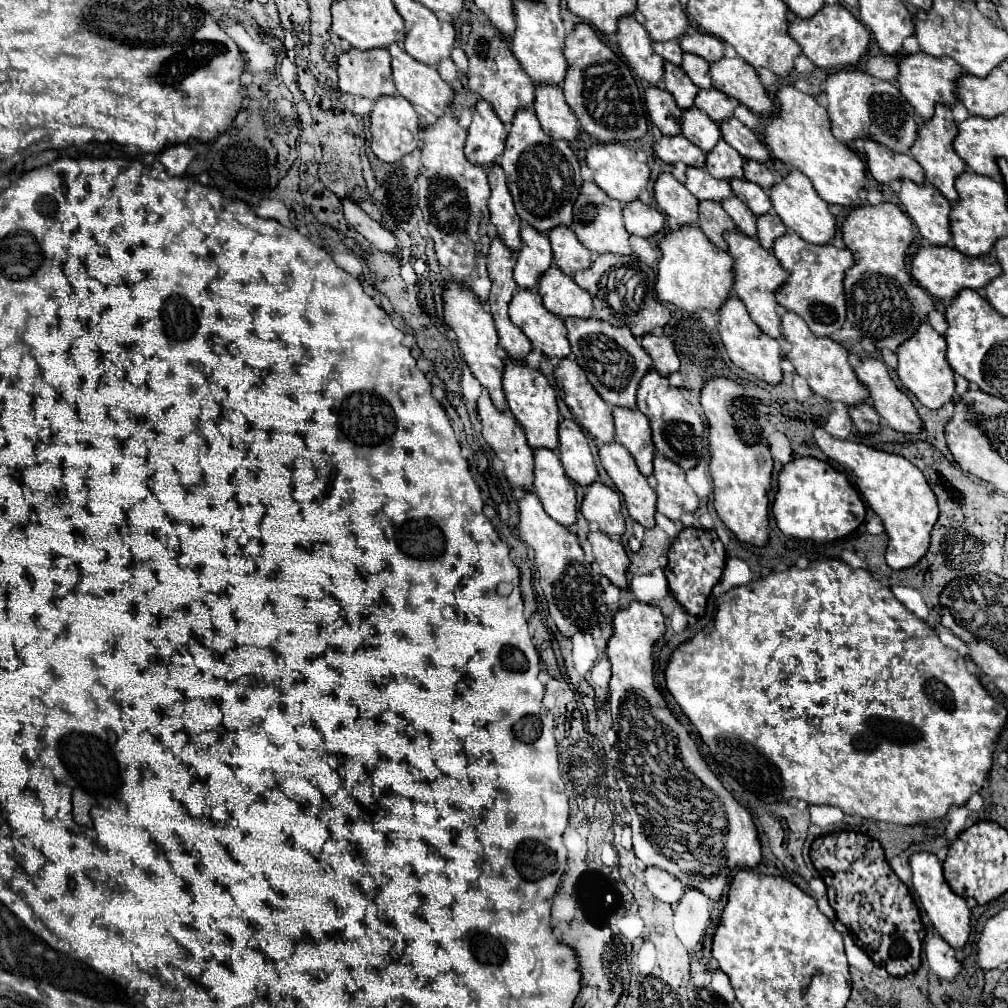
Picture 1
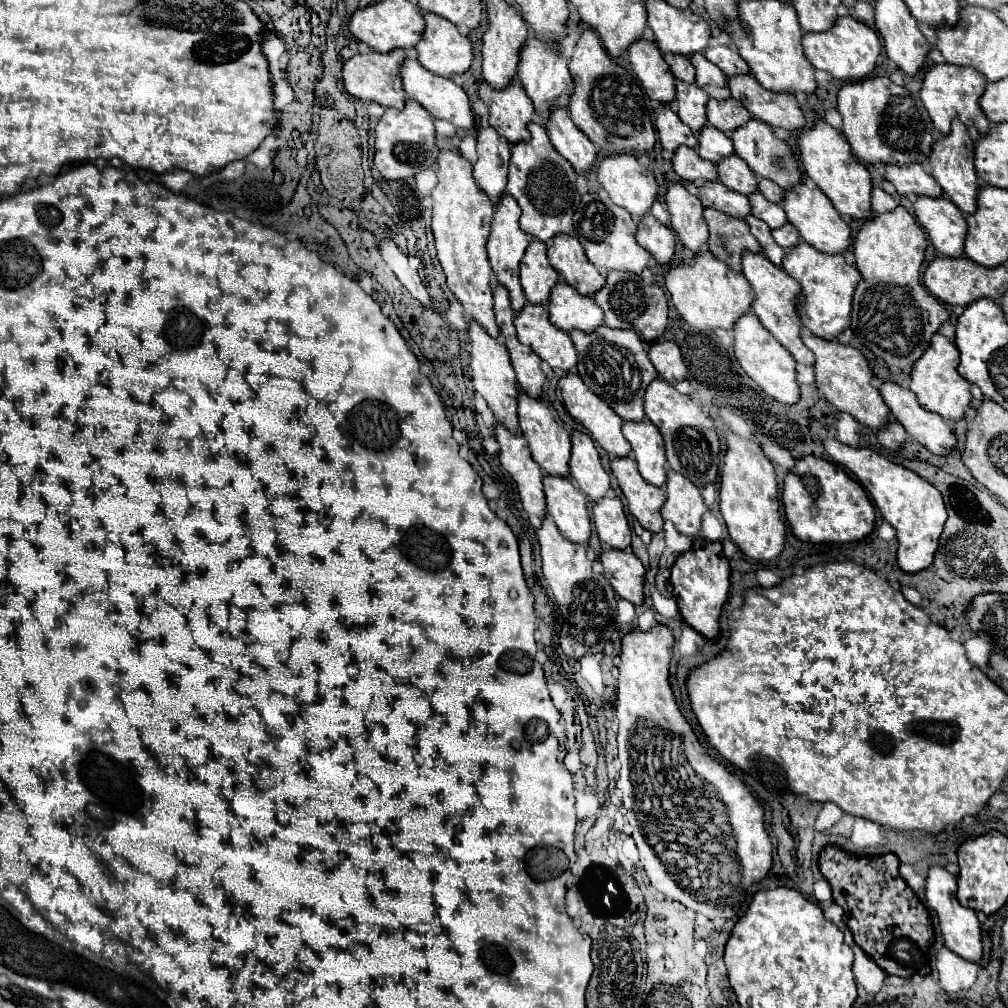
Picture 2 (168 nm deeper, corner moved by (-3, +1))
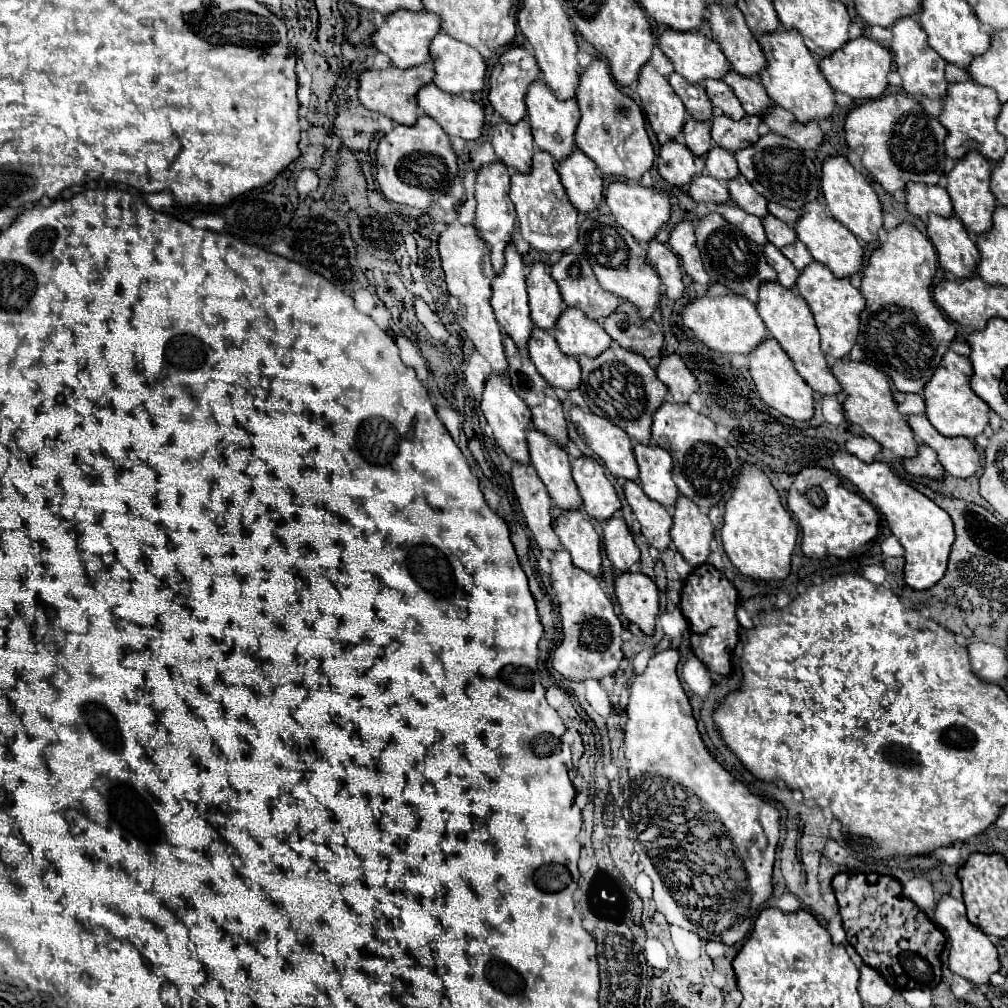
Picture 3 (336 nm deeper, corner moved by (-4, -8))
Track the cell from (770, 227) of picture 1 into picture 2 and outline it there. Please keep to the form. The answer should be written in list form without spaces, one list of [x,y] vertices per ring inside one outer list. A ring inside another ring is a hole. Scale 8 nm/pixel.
[[[786,222],[784,226],[772,230],[772,238],[774,238],[776,244],[782,246],[784,250],[788,250],[788,248],[792,248],[792,246],[796,246],[796,244],[800,242],[800,234],[798,234],[796,228],[794,228],[792,224],[788,224],[788,222]]]

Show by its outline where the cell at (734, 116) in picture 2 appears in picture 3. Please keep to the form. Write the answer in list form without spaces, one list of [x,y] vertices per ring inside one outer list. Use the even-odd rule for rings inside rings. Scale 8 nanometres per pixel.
[[[719,115],[711,121],[711,137],[719,147],[735,153],[753,145],[759,139],[759,123],[761,121],[757,121],[757,117],[749,115],[745,115],[741,121],[733,121],[725,115]]]

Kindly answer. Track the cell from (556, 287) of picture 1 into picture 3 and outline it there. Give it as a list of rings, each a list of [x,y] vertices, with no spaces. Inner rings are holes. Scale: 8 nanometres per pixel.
[[[565,309],[551,333],[569,357],[597,357],[613,343],[605,329],[597,321],[589,321],[579,309]]]

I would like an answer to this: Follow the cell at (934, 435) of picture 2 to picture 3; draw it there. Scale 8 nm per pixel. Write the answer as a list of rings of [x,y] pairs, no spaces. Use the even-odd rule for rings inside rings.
[[[911,415],[907,417],[909,425],[915,429],[915,435],[921,439],[921,443],[929,445],[933,451],[937,451],[937,457],[941,459],[941,465],[945,471],[953,477],[973,477],[981,469],[981,457],[975,449],[975,443],[965,437],[943,437],[925,415]]]

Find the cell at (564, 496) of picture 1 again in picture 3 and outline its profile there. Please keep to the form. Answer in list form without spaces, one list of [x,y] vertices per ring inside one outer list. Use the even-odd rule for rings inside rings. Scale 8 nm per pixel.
[[[553,507],[553,529],[561,541],[561,547],[573,557],[573,563],[593,577],[599,577],[601,545],[599,535],[587,517],[581,511],[561,513],[561,509]]]

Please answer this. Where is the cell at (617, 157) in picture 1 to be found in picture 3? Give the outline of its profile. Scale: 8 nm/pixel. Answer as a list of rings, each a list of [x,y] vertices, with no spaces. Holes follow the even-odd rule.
[[[611,183],[607,193],[605,193],[605,201],[611,209],[611,215],[615,217],[615,221],[629,231],[635,241],[647,245],[659,229],[663,229],[669,221],[669,213],[671,213],[671,203],[667,199],[667,195],[661,189],[655,187],[643,187],[643,185],[627,185],[627,183]]]

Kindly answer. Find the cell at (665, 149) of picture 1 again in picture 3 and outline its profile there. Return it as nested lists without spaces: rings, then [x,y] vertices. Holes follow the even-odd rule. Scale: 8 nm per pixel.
[[[709,175],[695,177],[695,179],[691,181],[687,193],[689,193],[697,203],[731,203],[727,185],[719,183],[717,179],[713,179],[713,177],[709,177]]]

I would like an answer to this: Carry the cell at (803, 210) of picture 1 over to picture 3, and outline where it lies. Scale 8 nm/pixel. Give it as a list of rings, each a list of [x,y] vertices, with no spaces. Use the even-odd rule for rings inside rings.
[[[813,201],[813,203],[805,205],[803,215],[795,223],[795,233],[797,233],[797,239],[807,245],[813,259],[827,265],[833,271],[835,277],[843,279],[843,277],[851,277],[853,273],[861,271],[861,267],[863,267],[863,247],[859,245],[857,237],[849,229],[845,229],[839,221],[835,221],[827,213],[827,207],[823,203]]]

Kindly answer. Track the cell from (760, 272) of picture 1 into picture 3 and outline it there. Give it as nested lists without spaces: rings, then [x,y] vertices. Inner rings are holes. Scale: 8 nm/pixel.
[[[765,283],[759,289],[757,311],[763,319],[769,335],[773,339],[777,339],[781,349],[789,355],[789,359],[793,361],[795,369],[805,379],[805,383],[819,395],[839,395],[841,385],[835,379],[835,375],[831,373],[831,367],[827,365],[827,359],[819,349],[819,333],[817,333],[813,315],[809,313],[807,301],[801,295],[795,295],[793,291],[785,289],[779,283]]]

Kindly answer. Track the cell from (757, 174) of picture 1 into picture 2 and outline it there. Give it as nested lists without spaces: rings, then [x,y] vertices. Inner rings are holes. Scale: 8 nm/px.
[[[760,178],[760,180],[758,180],[758,190],[760,190],[770,202],[776,202],[776,204],[784,198],[784,190],[782,190],[778,184],[774,184],[772,180],[766,180],[766,178]]]

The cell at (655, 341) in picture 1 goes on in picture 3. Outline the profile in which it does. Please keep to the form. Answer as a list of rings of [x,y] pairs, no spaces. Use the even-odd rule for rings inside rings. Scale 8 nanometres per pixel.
[[[665,355],[657,367],[657,377],[667,385],[675,403],[687,403],[689,397],[699,391],[693,373],[685,367],[679,355]]]

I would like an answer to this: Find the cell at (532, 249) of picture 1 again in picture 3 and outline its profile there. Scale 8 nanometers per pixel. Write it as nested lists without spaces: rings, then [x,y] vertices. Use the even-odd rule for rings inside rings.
[[[533,263],[527,277],[527,293],[533,323],[545,331],[553,329],[557,317],[563,313],[563,301],[557,283],[549,273],[549,267],[545,267],[543,263]]]

